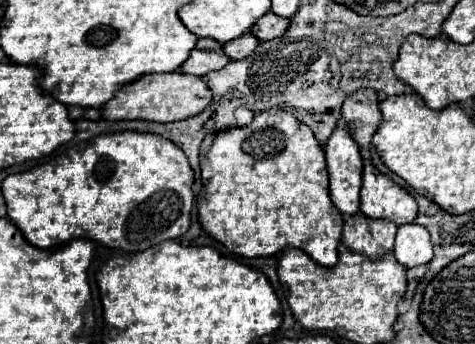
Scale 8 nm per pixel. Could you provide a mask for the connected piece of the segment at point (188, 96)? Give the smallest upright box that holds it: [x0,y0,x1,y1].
[100,72,212,122]

